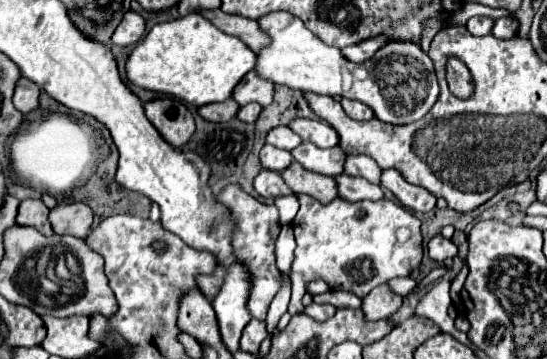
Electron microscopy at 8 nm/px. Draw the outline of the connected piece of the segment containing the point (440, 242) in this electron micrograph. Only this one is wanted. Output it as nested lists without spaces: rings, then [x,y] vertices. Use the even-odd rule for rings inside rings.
[[[436,235],[434,239],[430,239],[430,243],[428,243],[428,255],[430,255],[430,259],[434,259],[434,261],[444,261],[444,259],[448,259],[448,257],[454,257],[458,253],[458,247],[450,241],[450,239],[446,239],[444,235]]]

